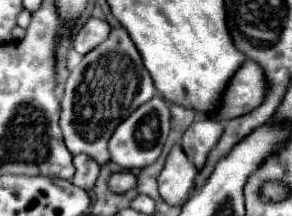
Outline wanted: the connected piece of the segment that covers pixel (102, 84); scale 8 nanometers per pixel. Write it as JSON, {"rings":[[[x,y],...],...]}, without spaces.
{"rings":[[[112,28],[110,36],[106,42],[102,42],[100,46],[96,46],[92,52],[88,52],[74,68],[70,68],[70,76],[66,80],[64,86],[64,98],[62,98],[62,116],[60,116],[60,128],[64,132],[64,142],[68,146],[68,150],[72,154],[88,154],[92,156],[98,164],[106,164],[110,162],[110,154],[108,154],[108,140],[114,132],[114,128],[126,120],[126,116],[130,116],[136,108],[140,108],[146,100],[150,100],[156,94],[154,82],[148,74],[148,70],[142,64],[142,58],[134,46],[134,42],[130,40],[128,32],[124,28]]]}

